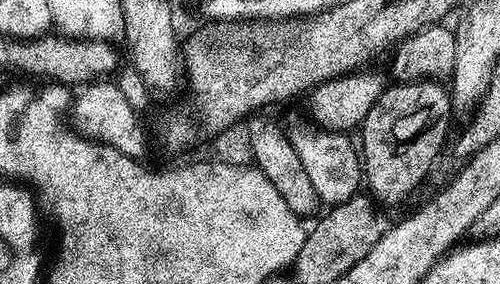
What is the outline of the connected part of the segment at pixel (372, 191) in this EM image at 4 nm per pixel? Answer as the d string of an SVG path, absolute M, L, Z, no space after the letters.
M431 80L415 82L396 82L385 87L384 93L374 102L370 114L366 114L363 124L358 129L358 152L362 157L362 180L366 192L377 205L392 208L400 204L427 176L432 168L432 162L440 150L448 116L451 115L449 93L445 85Z

